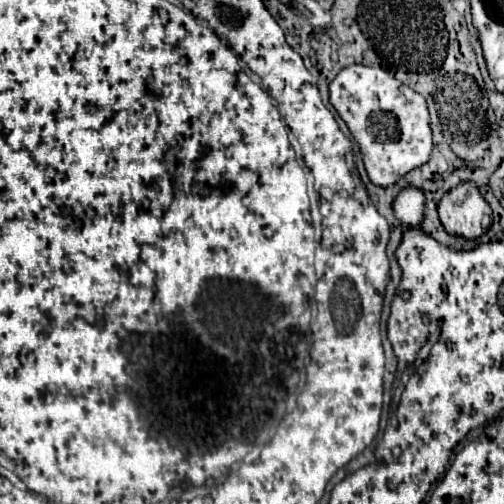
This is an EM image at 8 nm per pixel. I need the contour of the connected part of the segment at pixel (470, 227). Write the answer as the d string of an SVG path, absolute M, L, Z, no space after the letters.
M466 181L450 189L438 203L438 215L444 229L466 239L476 239L484 233L480 221L490 213L492 209L474 181Z

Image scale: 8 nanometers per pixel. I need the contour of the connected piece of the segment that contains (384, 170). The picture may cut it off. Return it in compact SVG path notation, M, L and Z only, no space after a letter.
M350 65L330 83L330 103L356 139L366 173L378 187L396 185L408 171L428 163L432 129L426 99L380 67Z

